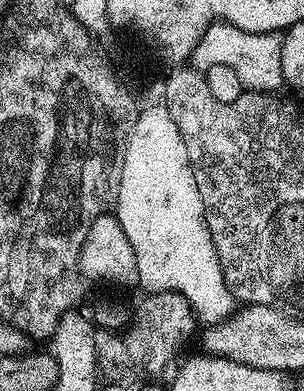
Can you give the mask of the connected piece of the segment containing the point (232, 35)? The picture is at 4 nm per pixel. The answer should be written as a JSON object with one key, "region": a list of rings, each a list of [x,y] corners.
{"region":[[[214,22],[198,40],[193,59],[206,60],[209,65],[226,64],[234,68],[238,80],[242,80],[245,91],[276,92],[284,86],[282,76],[282,44],[284,34],[280,32],[246,32],[228,22]]]}

